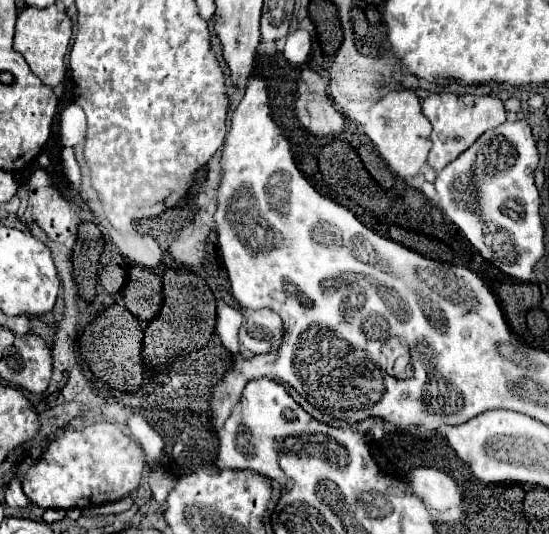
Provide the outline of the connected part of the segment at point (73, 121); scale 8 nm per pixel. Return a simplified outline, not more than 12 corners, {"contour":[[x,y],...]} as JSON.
{"contour":[[79,105],[59,115],[59,139],[73,147],[85,139],[87,121]]}

